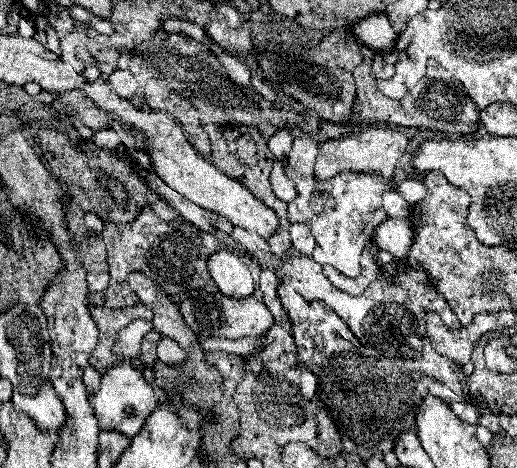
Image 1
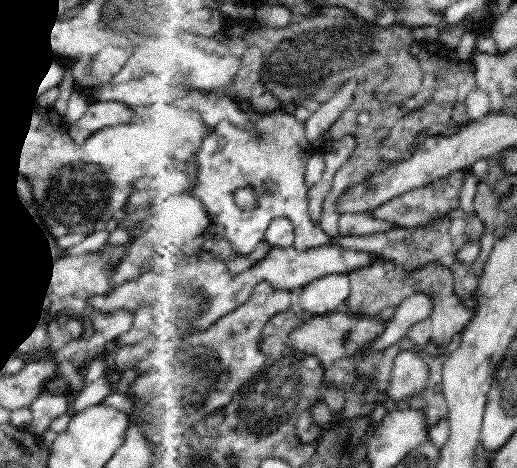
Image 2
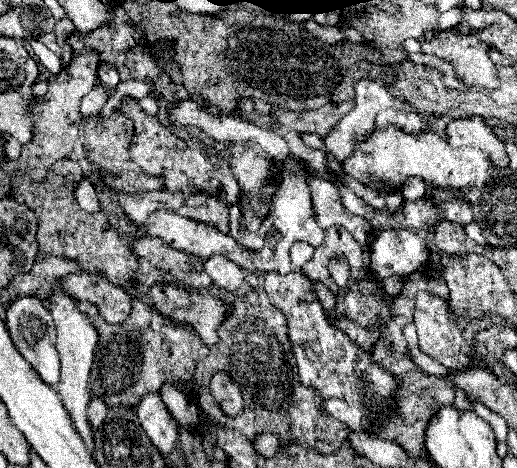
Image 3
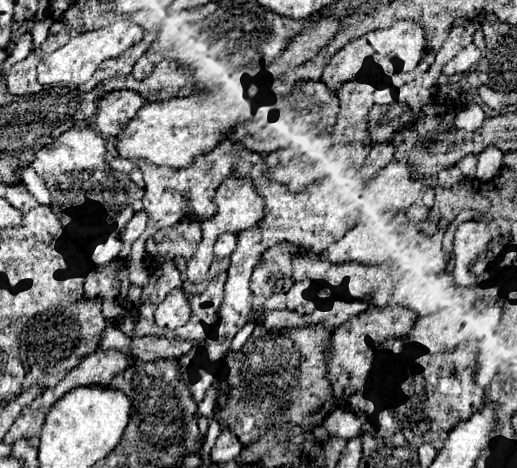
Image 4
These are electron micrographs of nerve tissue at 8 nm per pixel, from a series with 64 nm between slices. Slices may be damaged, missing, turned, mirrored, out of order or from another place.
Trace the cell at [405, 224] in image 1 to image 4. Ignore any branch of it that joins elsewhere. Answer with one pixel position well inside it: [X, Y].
[101, 251]

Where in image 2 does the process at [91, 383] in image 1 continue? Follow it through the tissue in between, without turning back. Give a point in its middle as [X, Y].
[439, 434]

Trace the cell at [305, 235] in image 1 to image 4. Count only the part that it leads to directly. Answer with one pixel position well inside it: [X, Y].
[226, 245]

